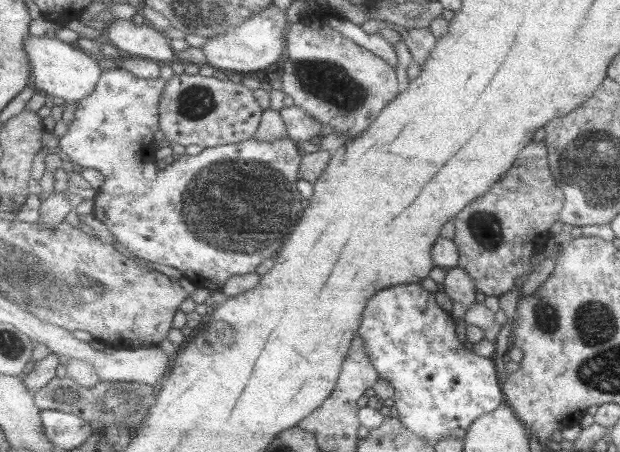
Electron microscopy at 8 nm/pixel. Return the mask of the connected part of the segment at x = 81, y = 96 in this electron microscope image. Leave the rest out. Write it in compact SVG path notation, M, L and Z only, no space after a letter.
M32 35L27 41L27 50L33 65L33 86L36 90L50 97L56 95L64 98L68 104L78 105L90 97L97 90L97 85L106 72L94 54L82 50L76 43L67 43L56 37Z

